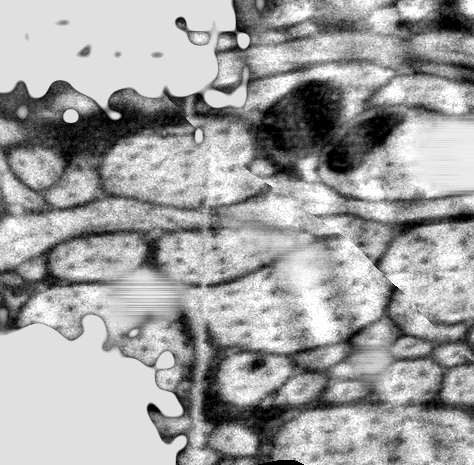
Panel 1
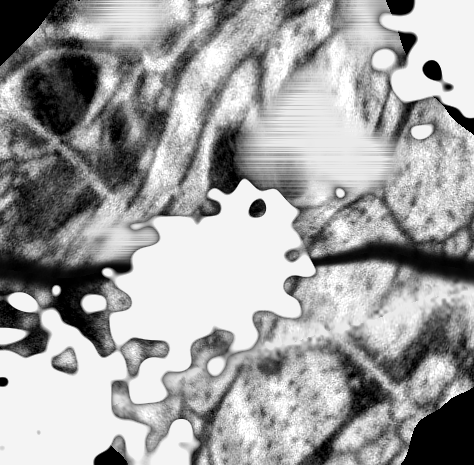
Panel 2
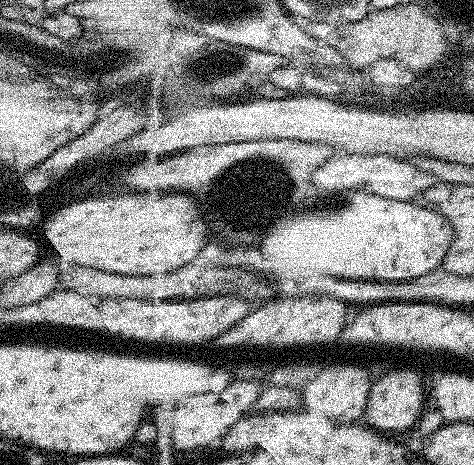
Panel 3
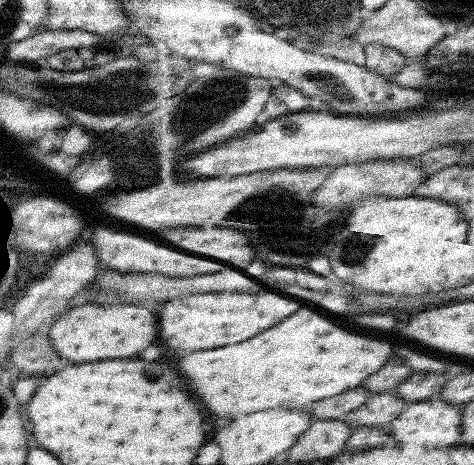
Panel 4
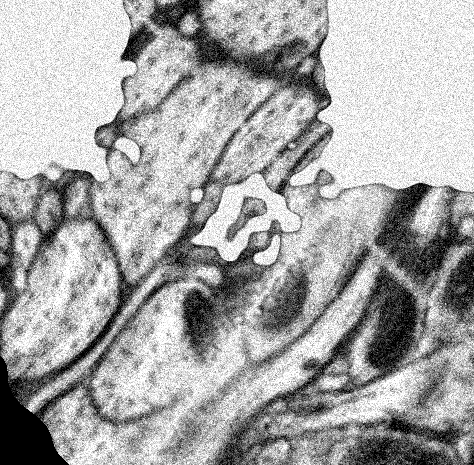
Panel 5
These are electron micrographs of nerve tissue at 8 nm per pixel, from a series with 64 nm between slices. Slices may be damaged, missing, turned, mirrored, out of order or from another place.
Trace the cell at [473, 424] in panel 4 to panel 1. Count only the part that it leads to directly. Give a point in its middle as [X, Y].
[468, 385]

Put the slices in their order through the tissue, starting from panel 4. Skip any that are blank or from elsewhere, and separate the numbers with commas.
4, 5, 3, 2, 1

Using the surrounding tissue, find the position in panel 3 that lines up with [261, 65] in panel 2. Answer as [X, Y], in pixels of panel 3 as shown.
[344, 158]

